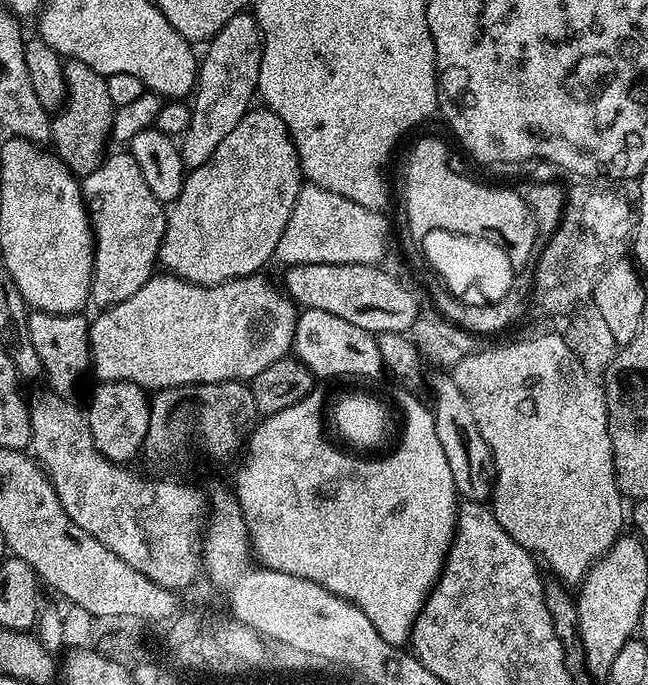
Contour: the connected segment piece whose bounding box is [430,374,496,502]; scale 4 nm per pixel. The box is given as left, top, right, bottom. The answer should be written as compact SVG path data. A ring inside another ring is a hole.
M451 375L436 376L430 380L430 388L431 384L430 407L434 426L438 430L438 442L442 442L442 450L446 450L446 463L450 465L450 474L454 477L456 495L468 502L487 501L496 482L496 463L490 446L486 446L486 438L482 438L482 430L478 430L478 422L474 422L470 405L466 398L462 398L462 392Z

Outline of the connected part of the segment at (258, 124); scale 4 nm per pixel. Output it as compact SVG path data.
M266 106L253 107L238 122L238 126L234 126L234 130L230 130L230 134L226 134L226 138L222 138L222 142L218 142L218 150L214 150L212 157L205 164L191 169L185 175L182 194L178 194L178 198L172 201L166 212L168 221L166 222L166 230L164 231L160 255L158 257L159 267L165 273L178 276L183 280L189 280L192 284L205 284L208 288L227 280L237 280L243 276L257 275L263 269L260 267L268 259L271 261L275 257L275 247L278 246L278 240L282 237L286 224L290 222L301 187L302 173L300 171L300 159L296 153L294 142L290 138L290 130L286 126L286 122L282 122L282 118L278 118L278 114L274 114Z

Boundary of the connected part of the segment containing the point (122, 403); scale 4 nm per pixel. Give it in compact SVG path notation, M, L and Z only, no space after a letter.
M101 380L95 385L92 401L86 404L90 434L94 434L94 446L106 459L115 464L127 465L136 455L141 455L144 440L150 426L150 396L145 389L125 380Z

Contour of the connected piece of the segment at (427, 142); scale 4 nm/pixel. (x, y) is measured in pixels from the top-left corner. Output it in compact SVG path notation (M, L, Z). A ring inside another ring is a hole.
M424 136L412 148L408 165L404 168L404 210L413 236L428 232L428 228L456 228L456 232L487 236L503 246L516 270L533 259L538 244L532 210L525 204L519 191L491 188L488 184L475 184L448 165L448 148L436 136Z

